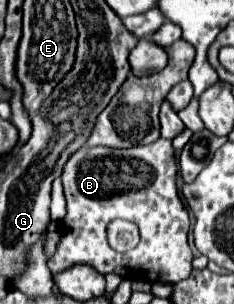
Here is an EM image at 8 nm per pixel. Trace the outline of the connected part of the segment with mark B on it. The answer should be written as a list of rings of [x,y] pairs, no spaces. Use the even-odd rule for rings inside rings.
[[[160,138],[154,144],[148,146],[134,146],[126,150],[118,148],[80,148],[70,156],[70,160],[64,166],[62,172],[62,184],[64,194],[68,202],[68,214],[62,222],[62,240],[58,244],[56,254],[50,258],[48,268],[54,270],[54,274],[64,272],[66,268],[72,268],[74,264],[88,264],[100,274],[116,272],[122,278],[132,280],[148,280],[148,282],[164,282],[164,284],[176,284],[178,280],[184,280],[192,272],[192,250],[188,246],[188,230],[190,230],[190,214],[188,208],[176,188],[176,160],[174,160],[174,148],[172,142]],[[114,218],[124,218],[140,228],[140,244],[134,248],[134,252],[120,254],[110,248],[108,244],[108,232],[106,226]]]

